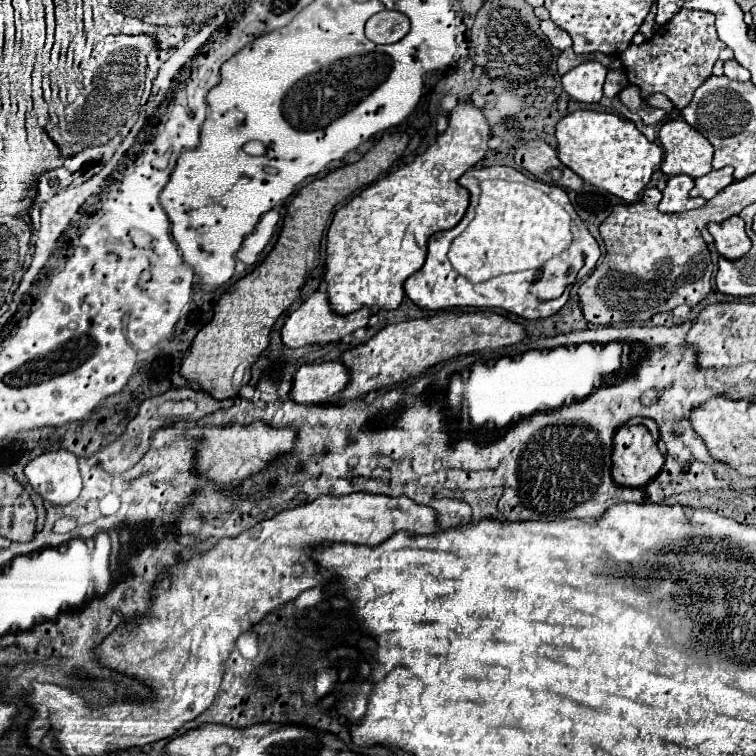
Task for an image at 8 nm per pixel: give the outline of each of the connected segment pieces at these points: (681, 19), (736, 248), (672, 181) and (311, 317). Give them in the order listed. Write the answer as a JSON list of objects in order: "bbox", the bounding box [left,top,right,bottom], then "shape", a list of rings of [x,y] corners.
[{"bbox":[620,9,724,109],"shape":[[[682,9],[652,35],[652,41],[630,45],[620,59],[624,63],[628,81],[640,89],[644,101],[654,93],[662,93],[676,109],[684,109],[692,101],[694,89],[712,75],[712,67],[722,49],[724,45],[716,35],[714,15],[706,11]]]},{"bbox":[708,215,750,259],"shape":[[[734,215],[722,223],[708,223],[708,231],[716,241],[716,249],[726,259],[740,259],[750,251],[750,239],[744,231],[744,221]]]},{"bbox":[660,175,706,213],"shape":[[[676,175],[670,177],[666,187],[664,187],[664,197],[660,201],[660,211],[662,213],[680,213],[680,211],[690,211],[702,207],[706,201],[690,197],[690,189],[694,187],[694,179],[688,175]]]},{"bbox":[282,291,370,347],"shape":[[[314,291],[284,323],[282,327],[282,341],[288,347],[304,347],[304,345],[326,345],[332,341],[340,341],[344,335],[354,333],[360,327],[366,327],[370,317],[370,309],[358,309],[356,313],[348,313],[348,317],[338,315],[328,305],[326,291]]]}]

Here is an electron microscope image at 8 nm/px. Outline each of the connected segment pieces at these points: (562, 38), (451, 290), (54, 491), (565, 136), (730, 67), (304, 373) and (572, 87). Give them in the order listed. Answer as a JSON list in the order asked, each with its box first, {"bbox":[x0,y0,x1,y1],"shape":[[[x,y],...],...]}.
[{"bbox":[540,19,572,51],"shape":[[[550,19],[540,21],[540,29],[542,29],[542,33],[550,39],[550,43],[552,43],[556,49],[564,51],[564,49],[568,49],[568,47],[572,45],[570,35],[568,35],[564,29],[560,29],[554,21],[550,21]]]},{"bbox":[404,233,568,319],"shape":[[[434,233],[428,239],[428,255],[426,263],[420,271],[410,275],[404,283],[404,291],[410,297],[412,303],[416,303],[422,309],[432,309],[432,311],[446,311],[452,307],[500,307],[508,313],[514,313],[522,319],[540,319],[540,317],[550,317],[554,315],[568,299],[568,293],[564,293],[558,299],[552,301],[542,301],[532,293],[532,283],[534,283],[534,271],[522,271],[522,273],[508,273],[494,277],[486,283],[470,283],[466,277],[460,277],[450,261],[448,261],[448,249],[460,233]]]},{"bbox":[24,449,82,505],"shape":[[[66,449],[38,455],[26,465],[24,475],[46,501],[56,505],[72,503],[82,491],[76,455]]]},{"bbox":[556,109,662,203],"shape":[[[578,109],[556,125],[558,157],[576,171],[586,183],[592,183],[626,203],[636,203],[642,189],[650,183],[654,169],[662,161],[662,147],[650,143],[632,121],[626,121],[614,113]]]},{"bbox":[724,59,750,81],"shape":[[[736,59],[726,61],[726,65],[724,65],[724,75],[728,75],[730,79],[736,79],[736,81],[748,81],[748,79],[750,79],[748,69],[744,69]]]},{"bbox":[290,363,348,405],"shape":[[[308,363],[294,373],[290,399],[302,405],[328,405],[346,385],[348,369],[342,363]]]},{"bbox":[562,61,606,103],"shape":[[[588,61],[568,71],[562,77],[562,85],[572,99],[582,103],[598,103],[602,99],[604,79],[606,79],[606,67],[596,61]]]}]

